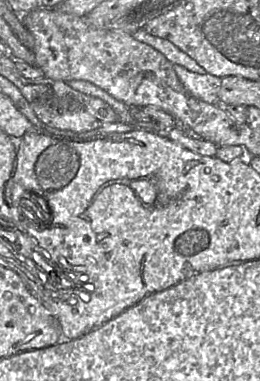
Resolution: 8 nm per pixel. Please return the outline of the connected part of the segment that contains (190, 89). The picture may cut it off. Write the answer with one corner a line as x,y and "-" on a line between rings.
174,65
175,72
186,91
196,99
218,104
218,90
221,78
210,74
191,72
181,65

